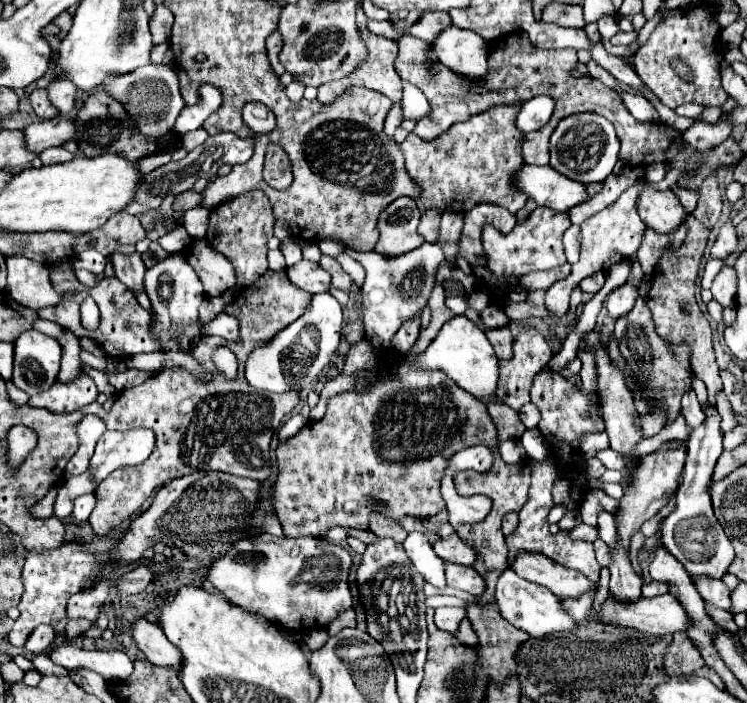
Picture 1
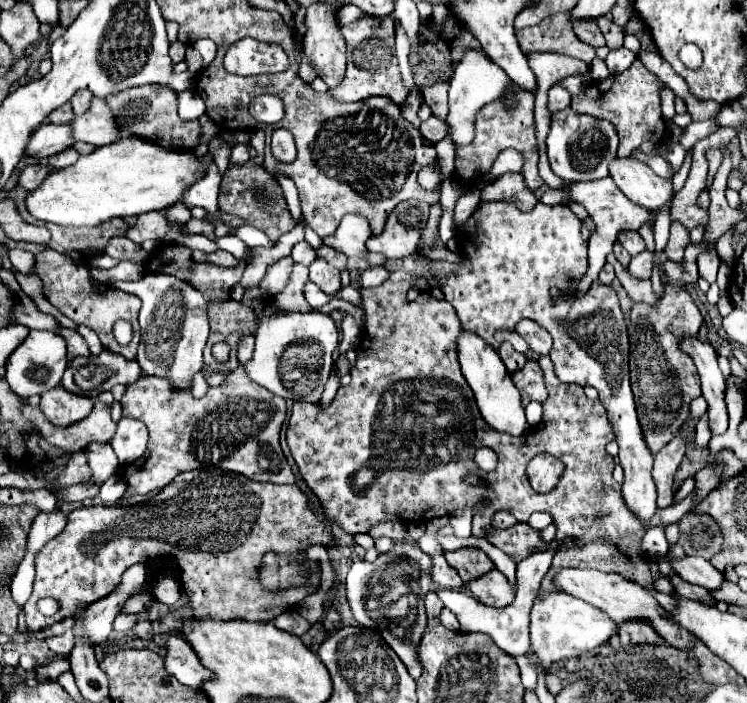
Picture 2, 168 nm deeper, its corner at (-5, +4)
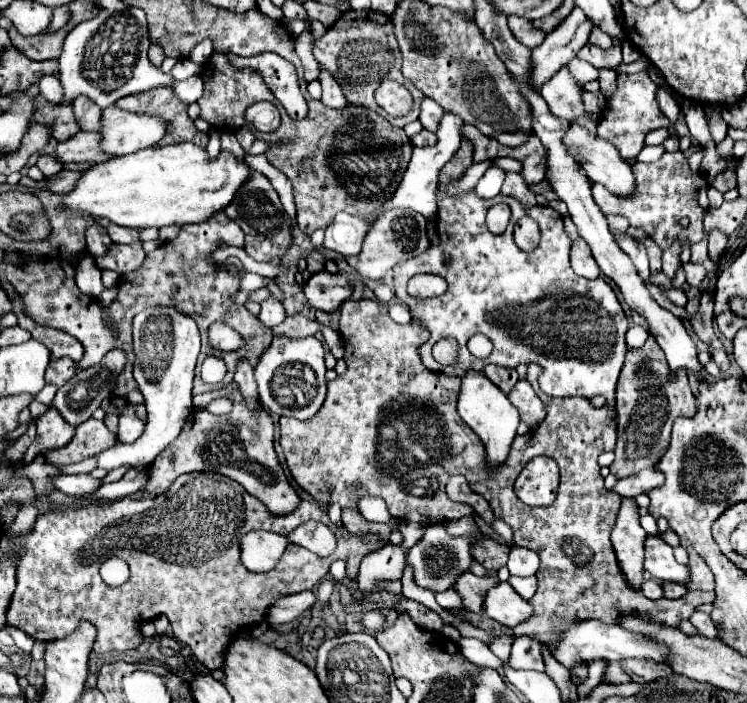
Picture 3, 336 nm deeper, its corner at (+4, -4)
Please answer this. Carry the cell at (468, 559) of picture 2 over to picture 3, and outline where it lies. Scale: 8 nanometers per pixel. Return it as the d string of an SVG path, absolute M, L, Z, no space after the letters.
M467 571L457 579L455 591L463 597L465 609L473 613L483 613L481 603L485 601L485 591L489 591L489 587L495 587L497 583L497 577L475 577L471 571Z

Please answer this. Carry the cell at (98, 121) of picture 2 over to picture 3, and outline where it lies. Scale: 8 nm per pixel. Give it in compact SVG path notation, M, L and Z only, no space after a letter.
M107 107L101 121L101 149L111 155L129 155L153 147L165 137L167 121L153 115L129 113L119 107Z

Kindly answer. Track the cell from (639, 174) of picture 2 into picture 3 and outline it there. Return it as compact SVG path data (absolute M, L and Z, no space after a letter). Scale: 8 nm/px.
M573 121L571 127L569 127L569 131L565 133L565 147L577 159L577 163L581 163L581 167L585 167L585 173L589 175L589 179L593 183L601 183L601 185L605 185L609 191L613 191L617 195L629 195L629 193L633 193L635 179L633 179L631 167L619 155L619 151L613 147L613 143L609 143L607 139L601 139L599 135L589 133L579 123Z

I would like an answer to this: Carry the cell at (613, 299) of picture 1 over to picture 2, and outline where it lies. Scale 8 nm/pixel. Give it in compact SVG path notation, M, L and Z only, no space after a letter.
M644 251L640 255L636 255L630 265L628 265L628 273L636 279L650 279L652 273L652 253Z

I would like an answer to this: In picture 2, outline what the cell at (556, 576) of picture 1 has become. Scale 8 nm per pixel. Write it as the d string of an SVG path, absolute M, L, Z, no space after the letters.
M564 567L562 571L558 571L558 575L552 577L554 585L564 591L570 593L598 609L602 609L606 615L610 615L610 619L614 619L616 623L628 621L628 619L646 619L652 623L654 631L672 647L676 649L692 649L694 643L694 635L688 633L686 629L678 627L674 621L668 619L668 613L658 605L658 601L644 589L638 587L638 583L632 583L628 579L624 579L622 575L612 575L612 573L602 573L596 569L574 569L574 567Z

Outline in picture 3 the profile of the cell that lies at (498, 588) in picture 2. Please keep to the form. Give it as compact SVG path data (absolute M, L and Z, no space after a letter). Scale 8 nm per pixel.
M499 583L497 587L493 587L487 593L483 609L487 617L505 627L515 627L533 615L531 603L521 599L521 595L517 595L517 591L509 583Z

